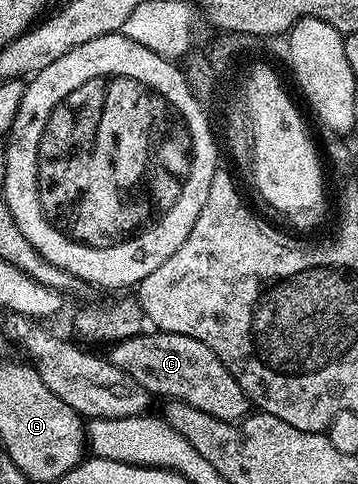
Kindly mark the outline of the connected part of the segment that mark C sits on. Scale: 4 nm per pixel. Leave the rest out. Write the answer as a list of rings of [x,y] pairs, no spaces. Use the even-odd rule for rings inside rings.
[[[156,329],[150,332],[150,335],[140,333],[114,342],[108,348],[108,360],[129,374],[150,396],[169,395],[165,397],[230,421],[240,421],[250,414],[251,400],[239,389],[237,378],[203,341]]]

